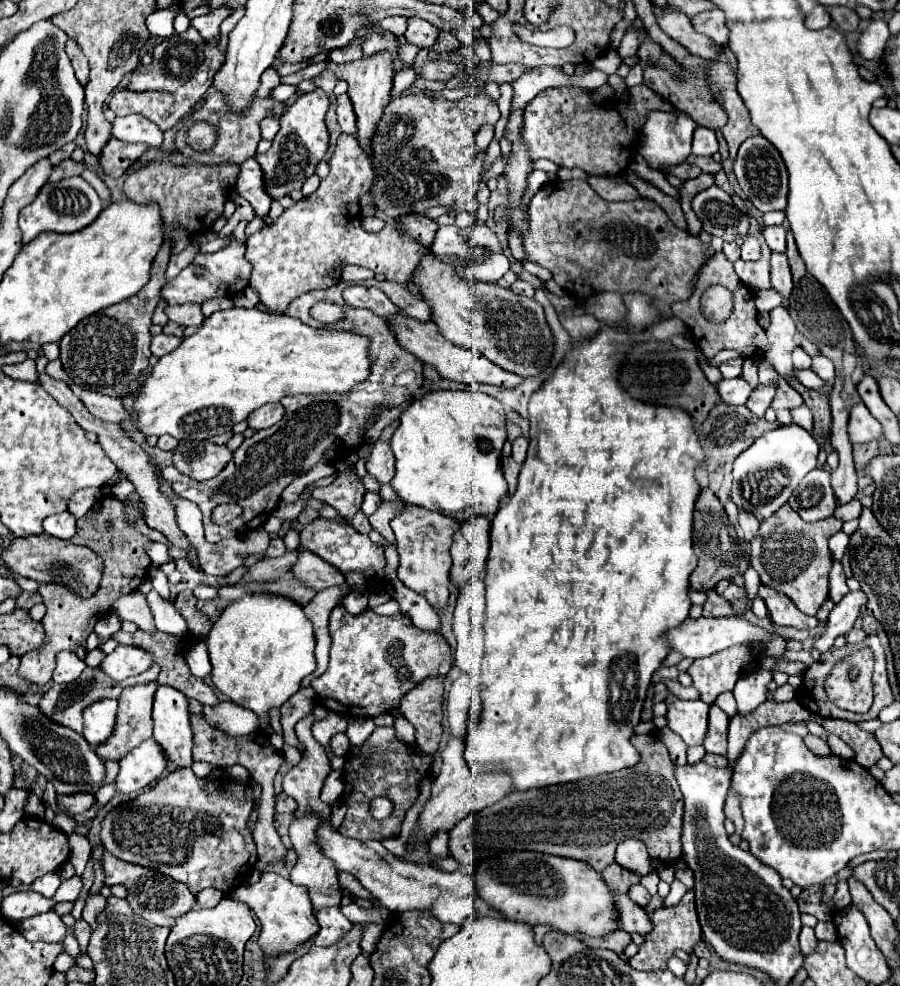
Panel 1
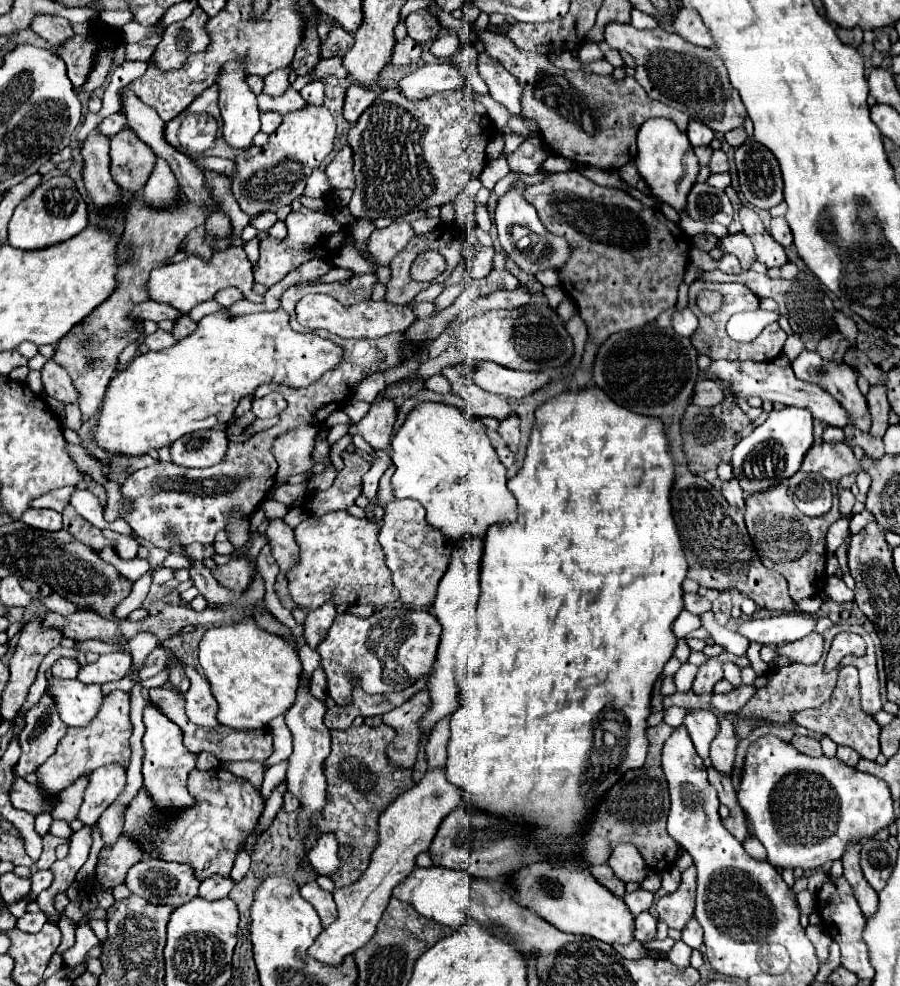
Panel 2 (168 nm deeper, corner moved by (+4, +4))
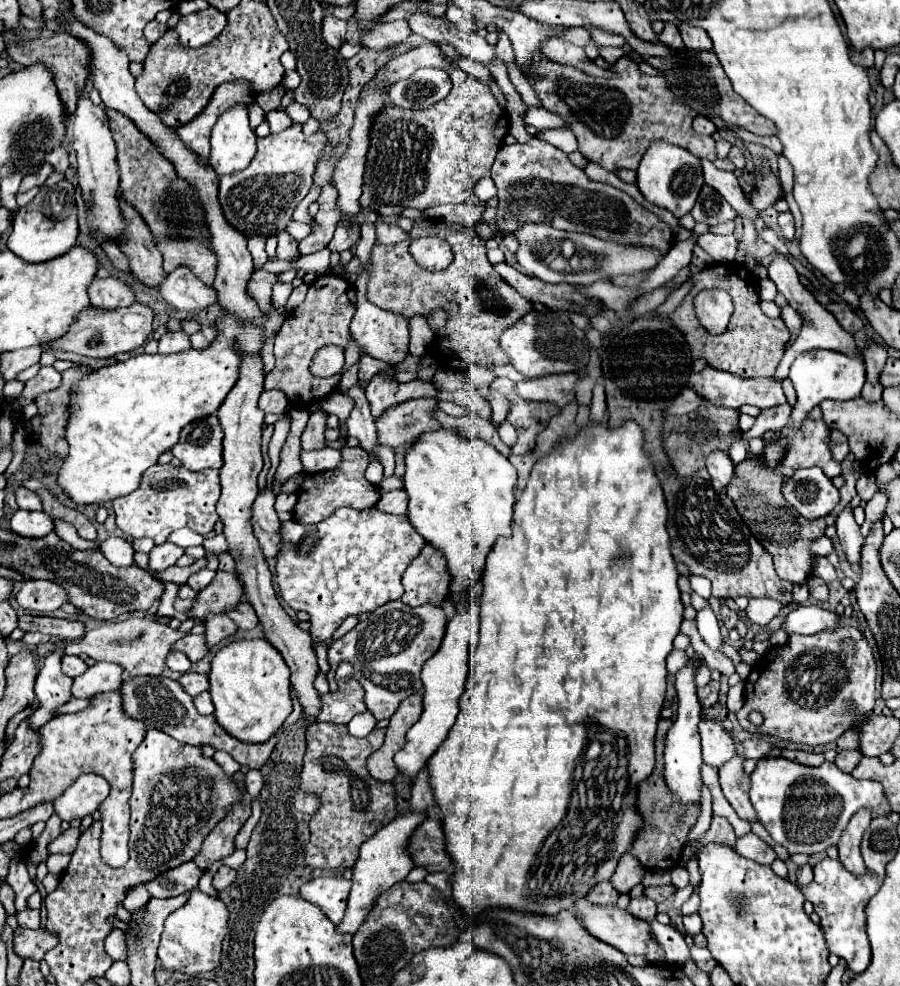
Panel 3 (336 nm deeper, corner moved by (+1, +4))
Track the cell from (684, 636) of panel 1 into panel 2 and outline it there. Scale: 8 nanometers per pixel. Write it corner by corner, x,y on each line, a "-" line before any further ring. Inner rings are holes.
782,613
782,615
764,617
764,619
740,621
736,625
736,631
754,643
780,647
810,635
814,631
814,625
816,621
808,615

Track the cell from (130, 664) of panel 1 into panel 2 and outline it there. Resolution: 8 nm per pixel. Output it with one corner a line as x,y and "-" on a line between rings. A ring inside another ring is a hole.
114,651
108,655
102,655
96,663
88,663
80,667
78,679
82,683
106,683
106,681
118,681
122,679
132,667
132,655
128,651

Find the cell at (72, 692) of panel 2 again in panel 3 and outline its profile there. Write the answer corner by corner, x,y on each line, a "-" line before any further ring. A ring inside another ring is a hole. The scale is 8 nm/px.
53,651
43,659
43,665
35,679
35,695
39,709
29,717
29,729
39,729
43,723
55,717
55,709
69,701
73,679
61,671
63,651

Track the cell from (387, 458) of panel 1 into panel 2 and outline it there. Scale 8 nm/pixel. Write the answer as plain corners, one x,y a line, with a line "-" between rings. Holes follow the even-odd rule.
378,399
372,403
368,415
356,425
352,425
348,433
364,437
378,451
388,451
394,435
394,421
396,421
396,405
392,401

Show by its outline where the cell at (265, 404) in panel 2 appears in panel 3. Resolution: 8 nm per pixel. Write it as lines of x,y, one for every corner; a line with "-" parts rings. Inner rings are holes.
279,389
263,391
261,399
259,399
259,407
263,413
287,413
289,411
289,399

